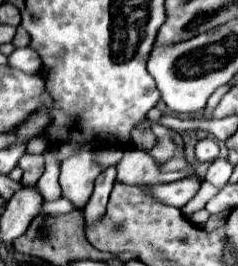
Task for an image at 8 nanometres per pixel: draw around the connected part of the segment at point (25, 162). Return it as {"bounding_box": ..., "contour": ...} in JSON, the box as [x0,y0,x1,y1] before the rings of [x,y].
{"bounding_box":[18,154,44,185],"contour":[[[24,154],[18,162],[18,167],[24,171],[22,183],[24,185],[34,185],[40,179],[40,175],[44,173],[44,156],[43,154]]]}

